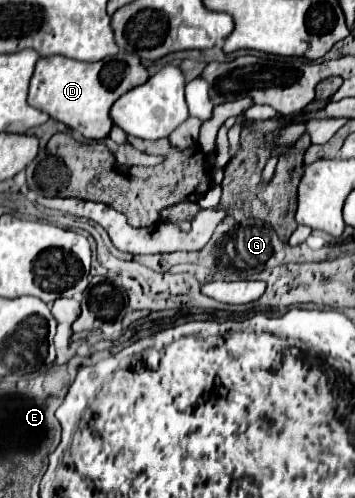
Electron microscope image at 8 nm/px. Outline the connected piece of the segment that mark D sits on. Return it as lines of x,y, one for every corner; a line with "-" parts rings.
119,52
111,58
93,64
69,60
65,56
39,58
29,86
29,104
39,110
45,110
51,118
81,132
87,140
101,140
107,138
113,126
111,106
125,92
145,84
147,80
149,72
141,64
141,60
127,52

